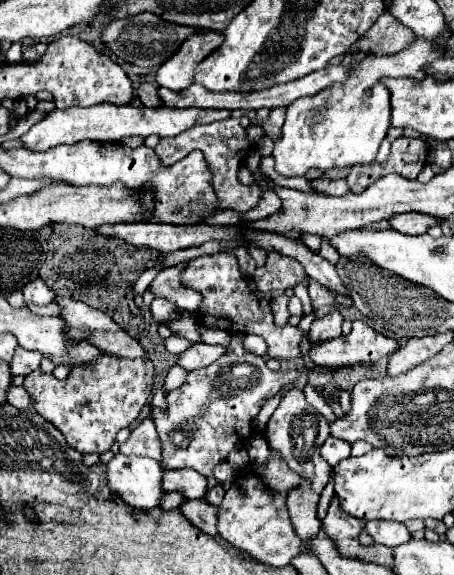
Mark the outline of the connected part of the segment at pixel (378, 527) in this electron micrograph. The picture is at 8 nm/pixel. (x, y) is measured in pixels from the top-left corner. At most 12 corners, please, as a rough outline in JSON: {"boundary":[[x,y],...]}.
{"boundary":[[370,520],[376,544],[398,546],[410,540],[406,526],[392,520]]}

